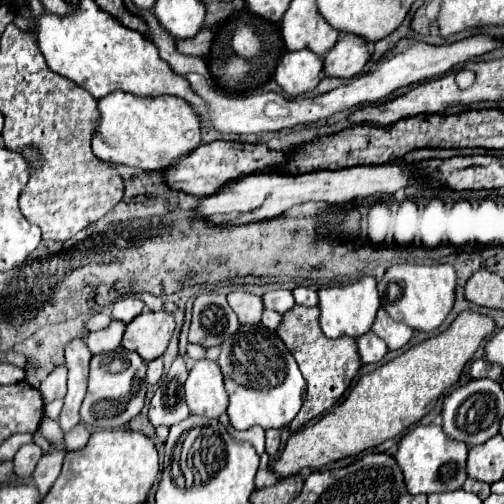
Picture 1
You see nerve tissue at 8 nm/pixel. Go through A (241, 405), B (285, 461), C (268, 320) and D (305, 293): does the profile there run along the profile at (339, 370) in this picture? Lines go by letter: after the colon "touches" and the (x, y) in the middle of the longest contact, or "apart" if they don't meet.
A: touches (301, 373)
B: touches (329, 409)
C: touches (280, 323)
D: touches (306, 305)

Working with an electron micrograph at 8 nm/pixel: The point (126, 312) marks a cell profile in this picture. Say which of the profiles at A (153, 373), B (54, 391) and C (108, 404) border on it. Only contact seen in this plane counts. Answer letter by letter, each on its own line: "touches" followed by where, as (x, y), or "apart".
A: apart
B: apart
C: apart

